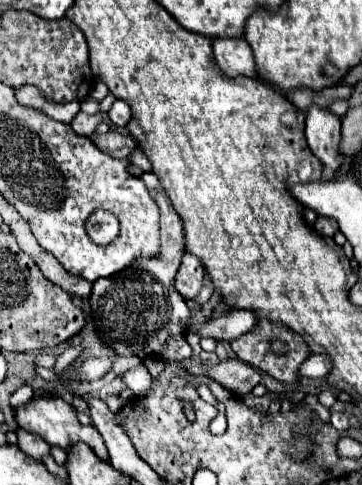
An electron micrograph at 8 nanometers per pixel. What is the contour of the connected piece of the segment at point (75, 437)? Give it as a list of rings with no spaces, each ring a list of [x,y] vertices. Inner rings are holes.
[[[56,397],[56,399],[34,399],[34,401],[26,403],[24,407],[18,407],[16,421],[22,429],[42,437],[50,447],[60,447],[60,449],[68,451],[74,443],[86,443],[98,457],[102,457],[102,461],[106,461],[106,463],[110,461],[102,435],[92,425],[82,425],[76,417],[76,409],[60,397]]]

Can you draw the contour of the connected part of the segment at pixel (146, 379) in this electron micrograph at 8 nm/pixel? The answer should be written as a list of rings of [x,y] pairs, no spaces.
[[[144,363],[132,367],[130,371],[126,371],[122,375],[122,383],[134,393],[134,395],[142,395],[146,393],[146,389],[150,389],[150,383],[152,383],[152,375],[150,371],[146,369]]]

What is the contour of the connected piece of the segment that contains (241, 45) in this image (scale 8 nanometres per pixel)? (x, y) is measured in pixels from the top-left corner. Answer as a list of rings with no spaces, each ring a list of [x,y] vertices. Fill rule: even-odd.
[[[212,39],[212,47],[218,67],[228,77],[244,75],[258,79],[252,49],[244,39]]]

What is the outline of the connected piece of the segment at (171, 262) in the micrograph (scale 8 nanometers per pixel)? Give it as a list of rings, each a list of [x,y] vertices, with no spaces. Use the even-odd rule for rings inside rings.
[[[144,173],[140,179],[150,189],[150,195],[160,209],[162,253],[150,261],[138,261],[134,269],[126,269],[126,273],[118,273],[118,277],[106,277],[94,283],[90,307],[96,321],[96,331],[118,355],[136,355],[140,359],[154,355],[164,361],[186,361],[192,355],[192,349],[184,339],[190,309],[174,287],[174,277],[184,253],[182,219],[170,205],[170,199],[154,173]]]

